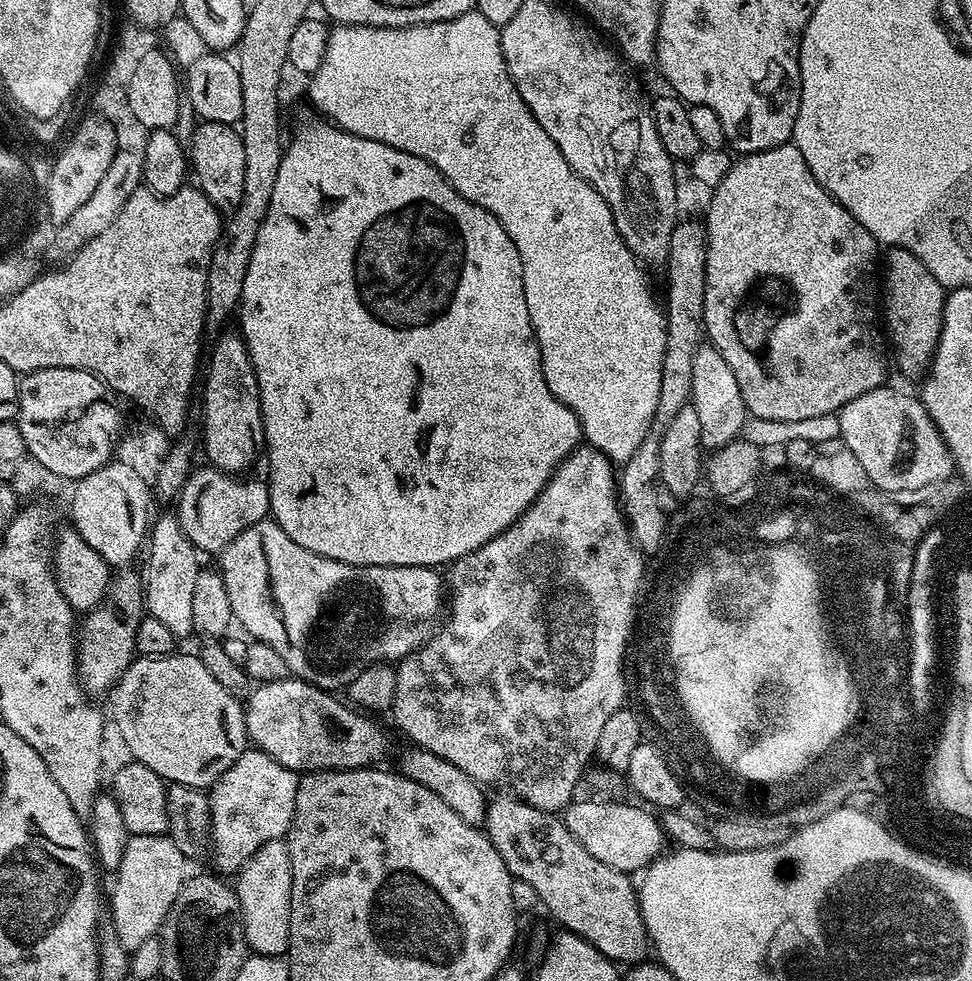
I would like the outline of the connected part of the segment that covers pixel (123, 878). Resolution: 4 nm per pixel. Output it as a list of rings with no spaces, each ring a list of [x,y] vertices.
[[[129,835],[122,862],[114,874],[112,884],[112,921],[110,927],[118,942],[131,954],[146,939],[155,937],[164,925],[170,906],[178,899],[178,890],[182,890],[186,879],[184,872],[186,858],[172,837]]]

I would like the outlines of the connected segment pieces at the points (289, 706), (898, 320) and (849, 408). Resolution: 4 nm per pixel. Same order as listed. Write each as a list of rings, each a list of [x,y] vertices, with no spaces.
[[[295,678],[256,684],[243,705],[249,741],[297,774],[330,772],[342,768],[367,768],[373,762],[380,762],[388,748],[388,740],[384,737],[383,730],[372,721],[375,719],[361,714],[343,699],[335,700],[332,696],[335,695],[331,691],[319,688],[317,684],[308,684]]]
[[[891,247],[886,256],[886,270],[882,282],[886,284],[886,298],[882,300],[882,314],[886,336],[892,345],[894,362],[908,376],[921,377],[931,365],[944,324],[946,290],[931,274],[922,260],[905,248]]]
[[[881,386],[870,390],[866,394],[862,394],[858,398],[854,398],[850,402],[846,402],[843,408],[840,409],[838,415],[841,422],[841,432],[839,439],[844,442],[845,446],[849,448],[851,459],[857,460],[860,463],[860,470],[868,476],[872,487],[876,490],[887,492],[889,494],[900,494],[896,492],[924,492],[931,484],[936,484],[939,480],[948,480],[954,476],[954,461],[950,450],[946,446],[946,442],[942,438],[942,434],[938,430],[938,426],[930,418],[930,414],[926,410],[926,406],[915,395],[912,396],[908,392],[899,392],[896,388],[888,388],[889,386]]]

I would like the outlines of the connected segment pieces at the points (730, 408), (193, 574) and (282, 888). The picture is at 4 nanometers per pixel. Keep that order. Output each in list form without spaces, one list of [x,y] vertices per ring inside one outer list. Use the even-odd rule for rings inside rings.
[[[707,342],[701,343],[700,349],[694,354],[690,407],[698,414],[698,423],[702,426],[700,443],[708,450],[721,448],[737,439],[749,419],[748,407],[742,402],[742,390],[738,390],[738,378],[734,378],[734,370],[726,366],[726,358],[722,358],[722,354],[718,354],[718,350]]]
[[[175,514],[160,516],[151,521],[150,531],[146,537],[146,553],[148,552],[148,580],[143,581],[144,603],[147,615],[158,618],[169,627],[177,638],[193,635],[194,626],[194,582],[198,582],[198,574],[202,567],[198,550],[186,538],[186,530],[178,522]]]
[[[287,839],[271,840],[259,848],[248,859],[244,867],[234,876],[236,897],[240,903],[240,921],[244,927],[244,941],[257,956],[283,957],[288,951],[290,942],[290,886],[292,885],[292,863]]]

